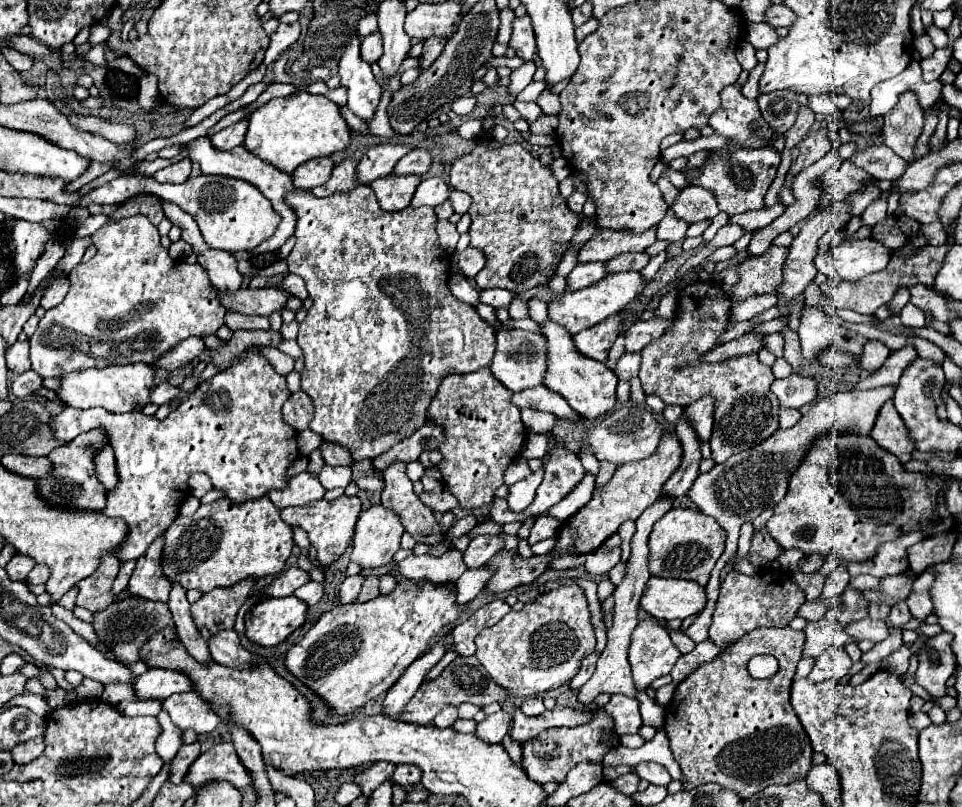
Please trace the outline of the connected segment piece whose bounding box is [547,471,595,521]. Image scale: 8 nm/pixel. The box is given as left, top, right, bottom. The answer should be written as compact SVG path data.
M585 471L583 479L577 483L577 487L573 487L573 491L569 491L567 497L563 497L557 505L553 505L547 513L557 517L559 521L567 521L573 513L577 513L593 495L595 489L595 475Z

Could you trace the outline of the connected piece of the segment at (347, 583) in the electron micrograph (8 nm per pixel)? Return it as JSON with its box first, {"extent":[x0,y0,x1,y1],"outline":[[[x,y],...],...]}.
{"extent":[339,575,363,605],"outline":[[[353,575],[353,577],[347,577],[343,583],[341,583],[341,589],[339,589],[339,603],[347,605],[347,603],[355,603],[359,591],[361,591],[361,585],[363,585],[363,577],[361,575]]]}

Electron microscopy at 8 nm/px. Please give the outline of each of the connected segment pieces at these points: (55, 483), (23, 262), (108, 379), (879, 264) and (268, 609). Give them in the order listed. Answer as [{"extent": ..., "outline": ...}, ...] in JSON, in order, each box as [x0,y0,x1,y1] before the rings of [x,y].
[{"extent":[37,427,109,509],"outline":[[[95,427],[87,433],[77,435],[73,441],[53,449],[49,453],[49,459],[53,463],[53,473],[45,483],[45,489],[41,489],[41,481],[37,481],[39,495],[43,495],[49,503],[61,505],[61,507],[81,507],[81,509],[103,509],[105,507],[105,489],[101,481],[95,475],[95,461],[93,457],[109,445],[109,435],[105,429]]]},{"extent":[13,219,49,275],"outline":[[[13,219],[13,241],[15,241],[15,265],[21,275],[33,265],[33,261],[45,249],[49,233],[39,223],[29,223],[25,219]]]},{"extent":[57,363,157,413],"outline":[[[129,363],[129,365],[109,365],[105,369],[85,369],[73,375],[61,377],[61,389],[57,395],[71,407],[89,409],[103,407],[111,413],[127,413],[141,411],[151,397],[151,391],[157,387],[155,383],[157,369],[149,363]]]},{"extent":[831,239,889,281],"outline":[[[871,239],[843,241],[831,249],[831,255],[839,265],[837,273],[845,281],[857,281],[869,273],[885,269],[889,263],[889,251]]]},{"extent":[245,597,307,647],"outline":[[[263,597],[245,617],[247,637],[263,647],[285,641],[307,621],[307,603],[299,597]]]}]

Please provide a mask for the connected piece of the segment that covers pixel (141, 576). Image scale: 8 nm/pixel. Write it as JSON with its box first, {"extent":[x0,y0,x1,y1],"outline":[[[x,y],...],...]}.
{"extent":[129,533,171,601],"outline":[[[165,533],[159,535],[145,555],[137,559],[135,571],[129,581],[129,591],[135,595],[147,597],[147,599],[157,599],[157,601],[169,601],[169,587],[171,581],[165,579],[163,567],[161,567],[161,553],[163,553],[163,543],[165,543]]]}

